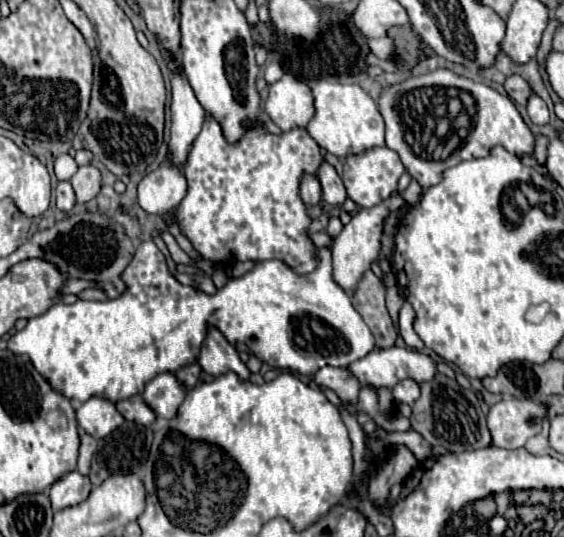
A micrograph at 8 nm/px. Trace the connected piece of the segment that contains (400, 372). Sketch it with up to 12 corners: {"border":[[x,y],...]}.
{"border":[[398,346],[372,350],[348,368],[360,384],[392,388],[436,374],[428,354]]}

